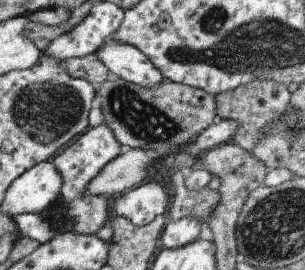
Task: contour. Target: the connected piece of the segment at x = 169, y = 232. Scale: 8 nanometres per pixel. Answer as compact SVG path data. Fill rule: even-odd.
M185 216L166 223L160 241L163 248L180 248L195 241L203 233L201 221L195 216Z

